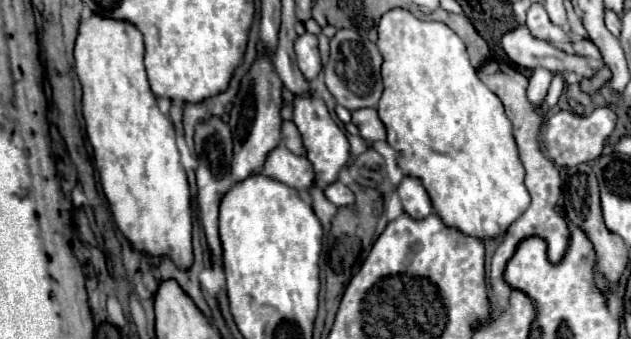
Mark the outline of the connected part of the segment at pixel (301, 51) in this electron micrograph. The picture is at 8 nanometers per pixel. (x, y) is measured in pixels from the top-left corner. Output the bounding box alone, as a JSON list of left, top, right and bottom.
[295,34,321,80]

